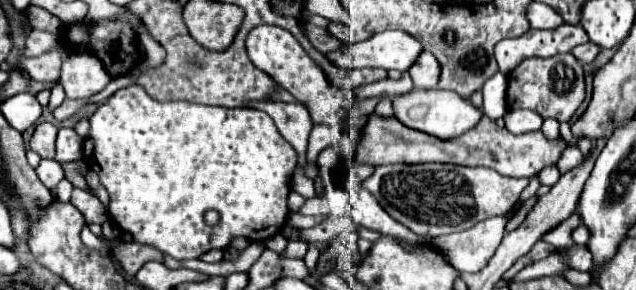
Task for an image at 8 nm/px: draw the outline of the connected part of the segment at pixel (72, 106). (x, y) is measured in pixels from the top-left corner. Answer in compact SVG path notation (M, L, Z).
M64 99L64 103L53 112L54 117L58 121L64 121L64 119L68 119L72 113L76 113L76 109L80 109L82 105L84 105L86 101L82 99L82 101L72 101L72 99Z

